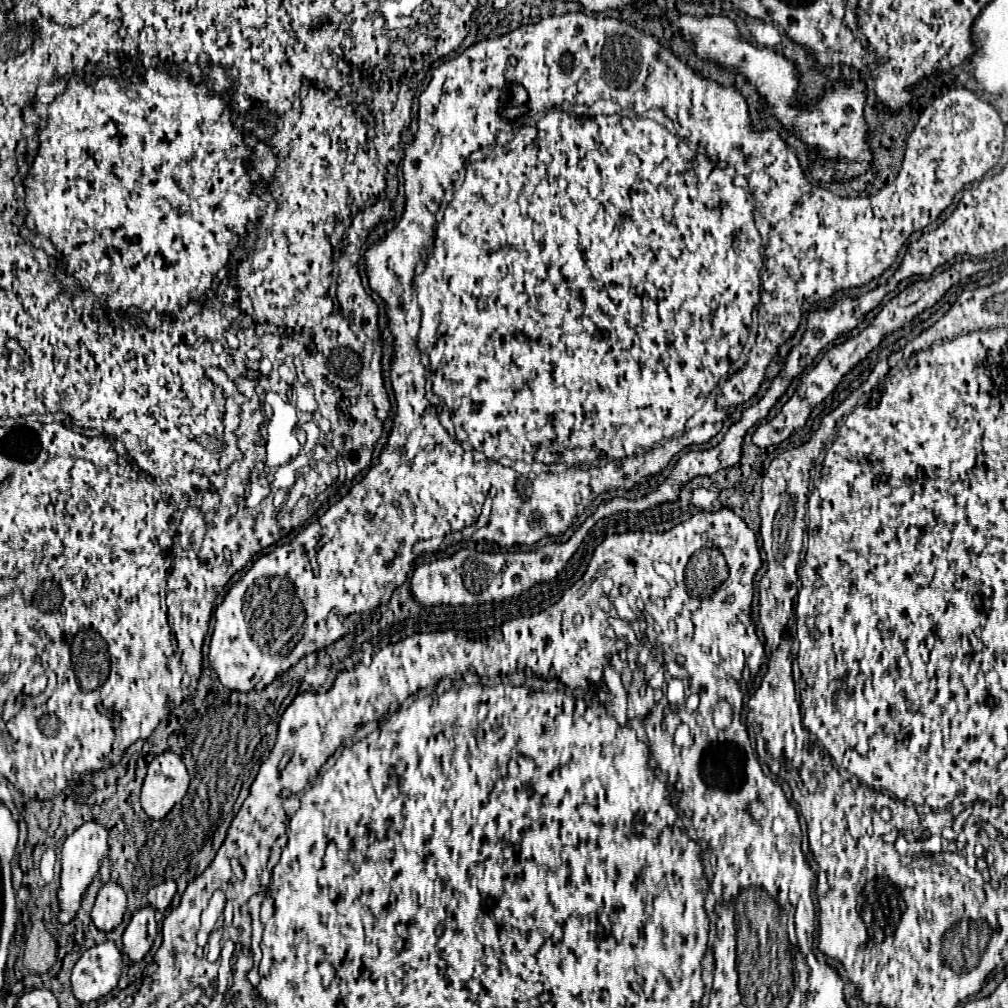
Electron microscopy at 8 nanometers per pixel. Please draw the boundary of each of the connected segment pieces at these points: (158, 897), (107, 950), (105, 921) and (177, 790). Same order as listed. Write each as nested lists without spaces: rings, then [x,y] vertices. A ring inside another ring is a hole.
[[[165,880],[161,882],[159,886],[153,886],[149,892],[147,892],[147,900],[149,900],[149,906],[153,906],[155,910],[163,912],[169,904],[171,904],[171,898],[175,894],[177,886],[173,880]]]
[[[107,940],[81,954],[71,974],[71,992],[79,1002],[91,1002],[107,996],[119,982],[123,968],[121,952]]]
[[[107,882],[101,886],[95,906],[91,910],[91,920],[101,932],[111,932],[123,920],[127,908],[127,896],[117,882]]]
[[[163,752],[147,766],[147,776],[141,788],[141,806],[149,818],[161,820],[187,794],[189,774],[181,756]]]

